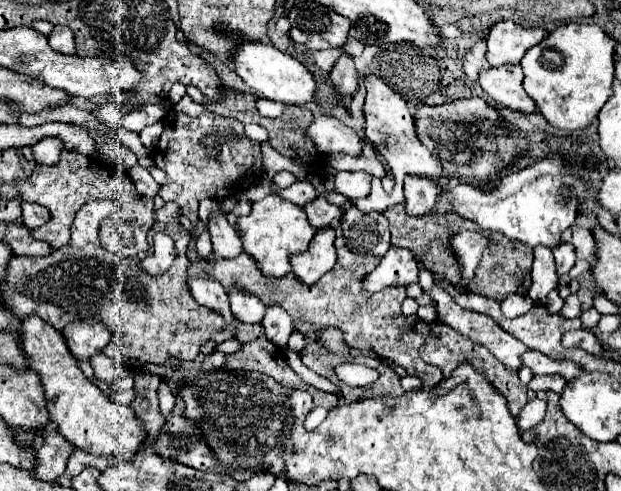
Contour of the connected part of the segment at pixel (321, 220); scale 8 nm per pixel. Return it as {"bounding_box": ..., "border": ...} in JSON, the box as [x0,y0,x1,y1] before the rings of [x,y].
{"bounding_box":[304,195,344,229],"border":[[[318,195],[318,199],[314,199],[310,205],[306,205],[304,211],[306,211],[310,223],[312,223],[316,229],[322,229],[322,227],[340,225],[344,207],[332,205],[332,203],[328,203],[328,201],[324,199],[324,195]]]}

